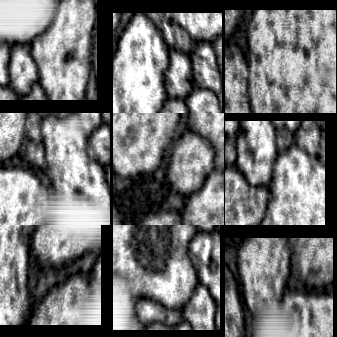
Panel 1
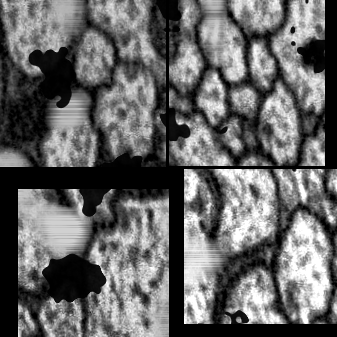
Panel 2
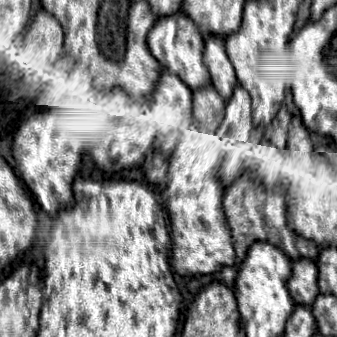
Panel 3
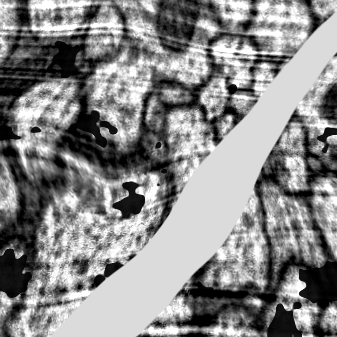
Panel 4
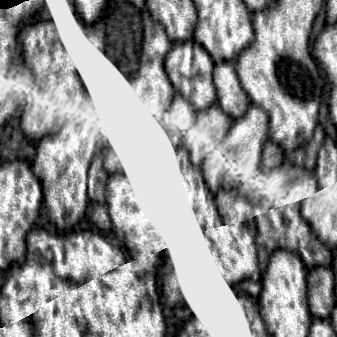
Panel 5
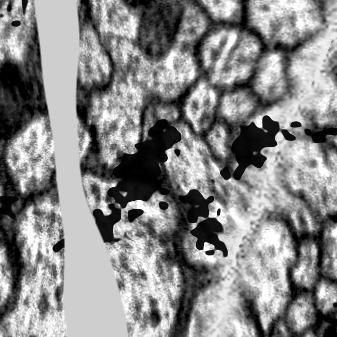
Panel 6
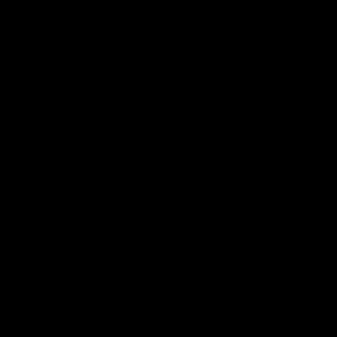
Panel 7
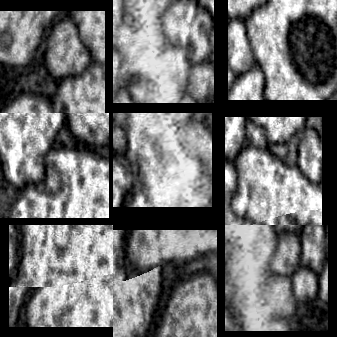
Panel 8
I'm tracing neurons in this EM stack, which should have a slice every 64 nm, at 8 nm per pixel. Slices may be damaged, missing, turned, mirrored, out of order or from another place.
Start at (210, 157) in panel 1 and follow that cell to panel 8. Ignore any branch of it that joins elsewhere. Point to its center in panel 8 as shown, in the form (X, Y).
(67, 55)

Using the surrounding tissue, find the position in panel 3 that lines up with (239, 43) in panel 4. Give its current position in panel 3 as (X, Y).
(175, 25)

